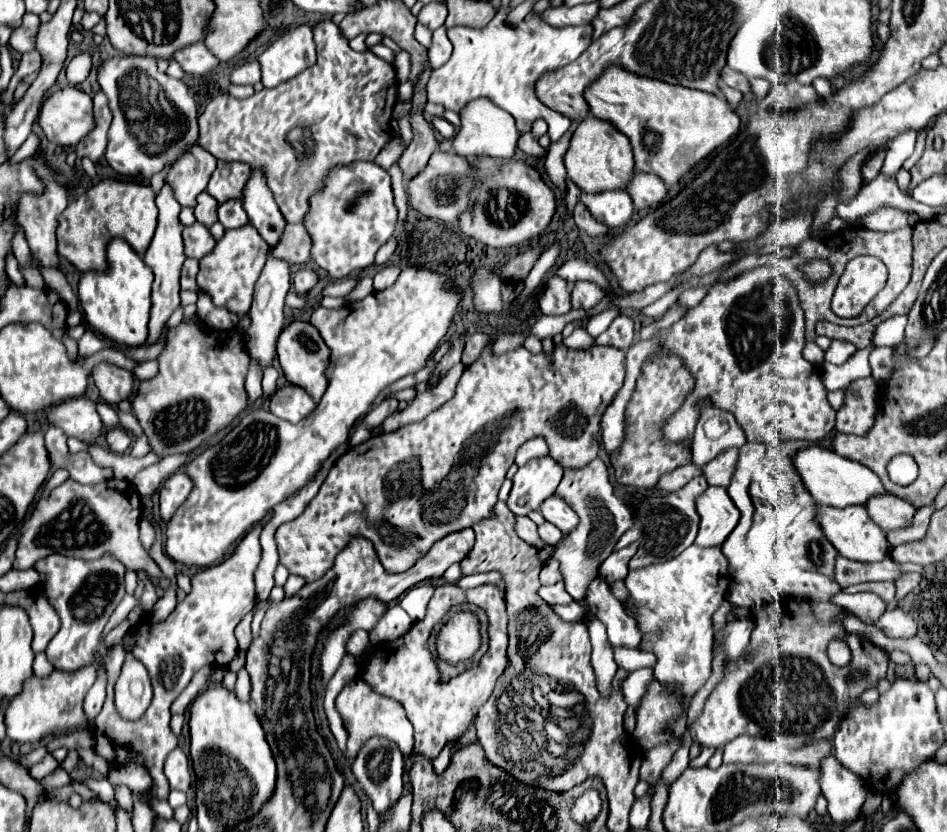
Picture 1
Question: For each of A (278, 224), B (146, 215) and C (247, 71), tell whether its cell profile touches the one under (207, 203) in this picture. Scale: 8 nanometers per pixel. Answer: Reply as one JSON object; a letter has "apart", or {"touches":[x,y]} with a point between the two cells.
{"A":"apart","B":"apart","C":"apart"}

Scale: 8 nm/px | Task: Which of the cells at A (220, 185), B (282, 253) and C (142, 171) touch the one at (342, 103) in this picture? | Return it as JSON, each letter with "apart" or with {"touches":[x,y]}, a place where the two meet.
{"A":{"touches":[237,161]},"B":{"touches":[294,223]},"C":{"touches":[198,126]}}

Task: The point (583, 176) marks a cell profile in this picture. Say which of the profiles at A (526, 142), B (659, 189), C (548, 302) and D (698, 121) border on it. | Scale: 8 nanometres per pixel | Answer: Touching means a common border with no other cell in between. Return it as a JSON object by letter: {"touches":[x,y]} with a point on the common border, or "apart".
{"A":"apart","B":{"touches":[631,180]},"C":"apart","D":{"touches":[621,133]}}

